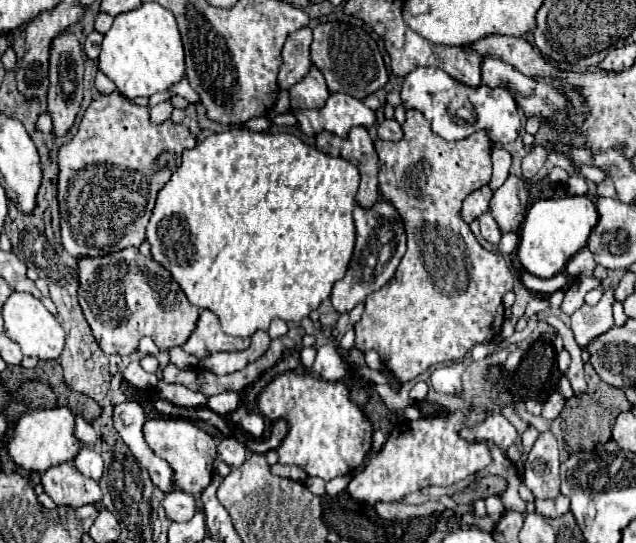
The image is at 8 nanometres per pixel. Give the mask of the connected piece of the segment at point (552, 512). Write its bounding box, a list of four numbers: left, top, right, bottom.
[535,494,569,518]

